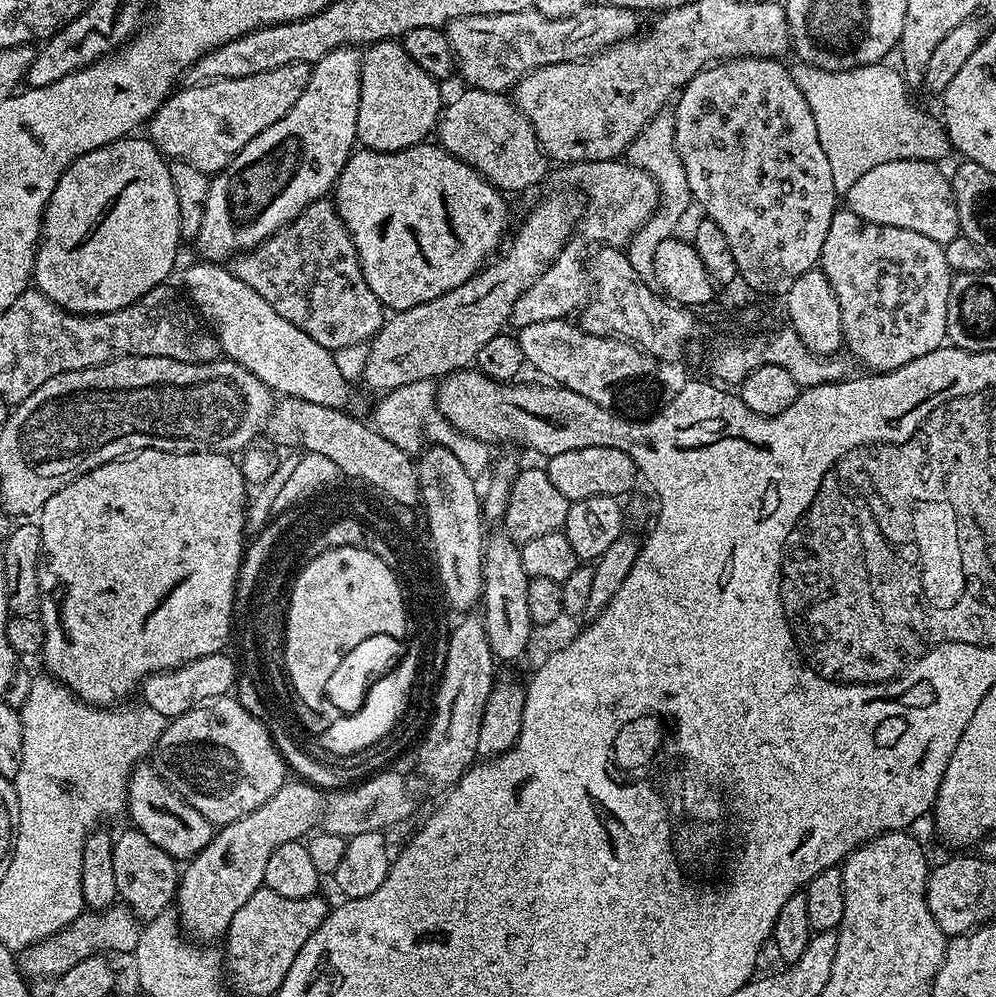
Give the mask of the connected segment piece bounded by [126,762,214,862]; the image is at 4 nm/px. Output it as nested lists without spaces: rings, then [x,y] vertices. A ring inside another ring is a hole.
[[[141,762],[132,769],[132,776],[128,779],[126,816],[132,819],[129,820],[131,827],[146,834],[146,838],[150,838],[150,842],[154,842],[158,850],[166,850],[166,854],[170,854],[177,862],[187,862],[197,856],[211,842],[214,835],[214,825],[206,818],[202,818],[202,814],[198,814],[198,810],[194,810],[194,806],[187,804],[178,793],[172,792],[170,786],[162,782],[162,778],[148,762]]]

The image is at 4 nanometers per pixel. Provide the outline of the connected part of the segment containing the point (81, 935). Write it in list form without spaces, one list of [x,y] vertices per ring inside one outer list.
[[[119,902],[103,910],[85,910],[73,924],[69,924],[61,932],[48,936],[19,953],[20,970],[28,978],[33,978],[32,976],[55,978],[66,974],[70,966],[78,966],[82,958],[90,958],[97,954],[113,954],[112,952],[135,953],[141,927],[141,921],[136,919],[135,914]]]

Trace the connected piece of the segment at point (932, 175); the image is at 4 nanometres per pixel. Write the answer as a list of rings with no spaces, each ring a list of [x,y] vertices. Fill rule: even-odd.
[[[918,160],[888,161],[884,165],[874,166],[874,170],[866,170],[866,174],[862,174],[862,178],[858,178],[858,182],[854,182],[854,186],[850,186],[850,190],[846,193],[846,200],[848,200],[848,204],[846,204],[847,211],[858,214],[858,218],[869,220],[875,224],[881,224],[882,226],[898,226],[902,230],[914,230],[918,234],[926,234],[926,238],[934,238],[934,242],[938,242],[942,245],[948,244],[958,234],[956,205],[954,203],[949,177],[945,175],[945,173],[943,176],[938,169],[940,168],[937,167],[935,163]]]

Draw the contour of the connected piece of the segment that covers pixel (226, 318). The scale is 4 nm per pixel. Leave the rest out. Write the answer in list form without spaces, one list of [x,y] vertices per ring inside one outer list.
[[[211,262],[199,263],[192,264],[185,270],[183,291],[200,319],[218,338],[220,351],[227,359],[246,366],[246,370],[250,370],[254,378],[266,382],[266,386],[281,397],[293,396],[299,400],[314,402],[318,406],[341,410],[349,407],[348,399],[352,396],[353,385],[342,374],[342,370],[338,370],[338,362],[329,349],[318,346],[318,342],[314,342],[310,334],[298,330],[294,322],[286,322],[286,318],[282,318],[282,314],[278,314],[278,310],[274,310],[274,306],[270,306],[270,302],[266,302],[262,294],[254,294],[254,290],[250,290],[246,282],[239,280],[231,267]]]

